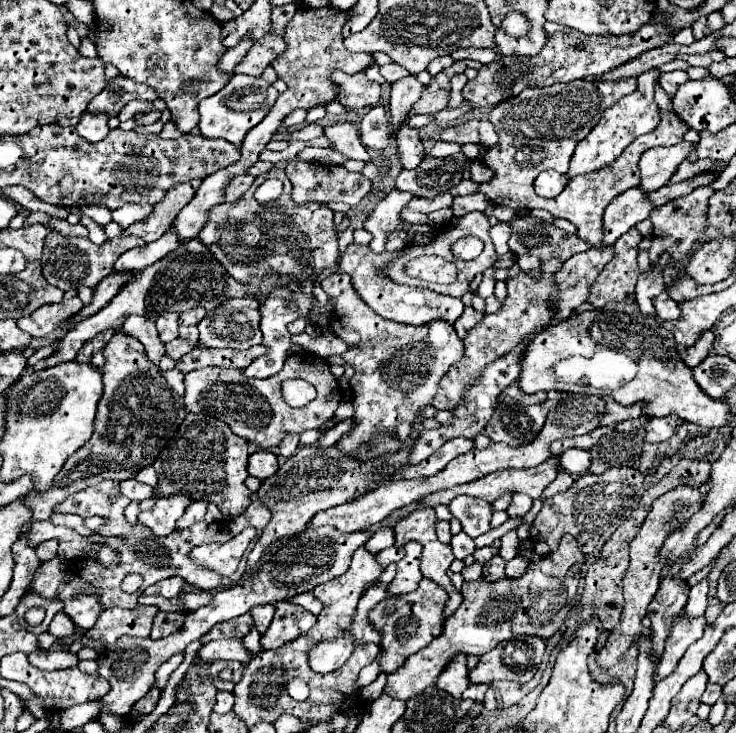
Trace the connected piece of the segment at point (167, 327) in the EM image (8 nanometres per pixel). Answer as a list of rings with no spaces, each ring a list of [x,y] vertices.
[[[163,314],[155,320],[157,330],[159,330],[159,338],[163,344],[167,344],[179,336],[177,334],[177,318],[179,318],[179,314]]]

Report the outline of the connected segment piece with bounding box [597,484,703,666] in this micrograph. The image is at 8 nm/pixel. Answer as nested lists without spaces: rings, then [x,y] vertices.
[[[691,484],[677,486],[677,488],[669,490],[667,494],[659,496],[659,498],[653,502],[653,506],[651,506],[651,510],[649,510],[649,514],[647,514],[647,518],[645,518],[645,522],[643,522],[639,534],[637,534],[637,536],[633,538],[633,542],[629,544],[629,568],[627,568],[625,578],[623,578],[625,606],[623,606],[619,624],[611,630],[611,634],[609,634],[609,638],[607,638],[607,642],[605,642],[605,646],[603,646],[601,652],[597,654],[597,662],[599,662],[601,666],[613,666],[613,664],[627,652],[627,648],[641,636],[641,632],[643,632],[641,620],[643,620],[643,616],[647,614],[649,602],[653,600],[655,592],[659,590],[661,572],[663,572],[663,568],[665,568],[663,562],[659,562],[659,550],[661,550],[665,538],[667,538],[671,532],[679,530],[679,528],[685,524],[685,520],[691,518],[691,516],[699,510],[701,504],[703,504],[701,488],[691,486]]]

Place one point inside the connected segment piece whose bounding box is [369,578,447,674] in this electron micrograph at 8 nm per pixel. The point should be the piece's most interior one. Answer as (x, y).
(418, 617)

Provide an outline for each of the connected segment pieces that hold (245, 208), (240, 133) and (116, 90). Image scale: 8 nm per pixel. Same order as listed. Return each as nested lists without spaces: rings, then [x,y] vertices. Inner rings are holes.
[[[271,168],[263,176],[257,176],[241,200],[213,206],[209,220],[197,238],[223,264],[227,274],[231,274],[241,284],[249,282],[251,276],[277,272],[299,276],[299,282],[291,282],[287,288],[301,290],[303,282],[309,280],[315,272],[319,274],[321,270],[329,270],[337,264],[337,234],[333,212],[313,202],[295,204],[291,198],[291,182],[281,168]],[[269,178],[277,178],[285,184],[283,194],[273,202],[259,204],[255,200],[255,190]]]
[[[235,74],[223,90],[213,94],[211,98],[205,98],[199,104],[199,114],[201,114],[199,130],[203,136],[223,138],[235,146],[241,146],[245,134],[267,116],[267,112],[273,108],[275,100],[277,100],[277,96],[279,96],[277,90],[271,84],[267,84],[263,78]]]
[[[117,76],[113,82],[109,82],[105,86],[105,90],[101,94],[97,94],[91,104],[89,104],[89,112],[97,114],[97,112],[105,112],[109,118],[117,116],[123,106],[131,100],[143,100],[143,102],[155,102],[157,100],[157,92],[153,88],[149,88],[147,84],[137,84],[125,76]]]

